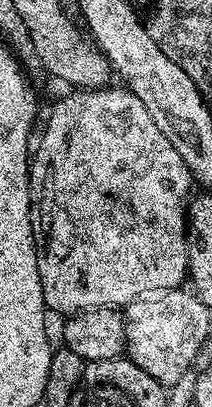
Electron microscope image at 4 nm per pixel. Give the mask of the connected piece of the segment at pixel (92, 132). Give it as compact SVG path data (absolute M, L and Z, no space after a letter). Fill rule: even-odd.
M106 86L92 90L73 90L66 100L57 100L49 117L45 120L45 129L41 132L41 141L36 141L35 151L29 166L29 215L33 218L33 231L37 245L37 265L39 282L43 290L46 309L50 313L65 312L76 314L88 308L111 308L132 304L134 300L146 294L160 294L177 290L186 283L189 271L189 248L187 245L187 205L195 188L195 181L184 164L179 151L164 137L163 131L155 124L148 113L147 106L124 86ZM54 196L65 208L45 208L45 200Z

